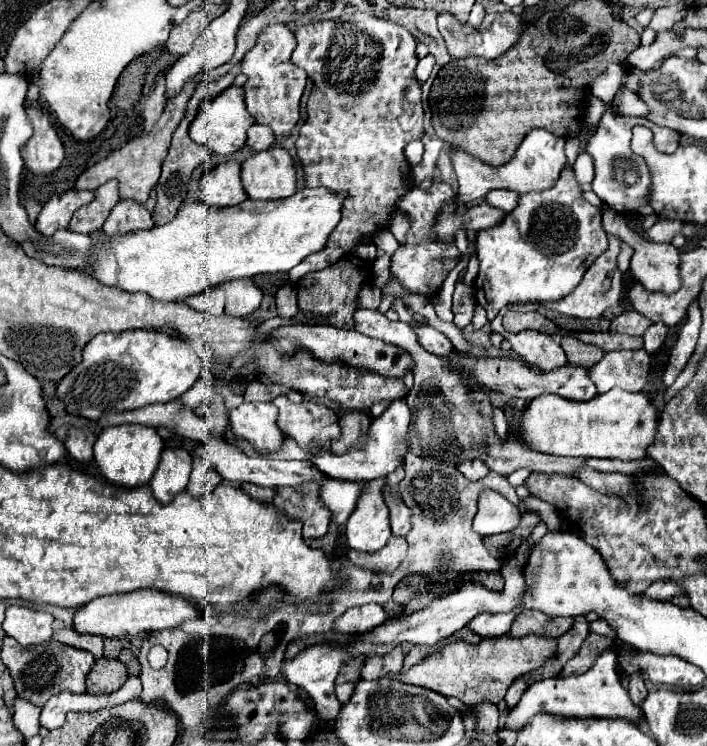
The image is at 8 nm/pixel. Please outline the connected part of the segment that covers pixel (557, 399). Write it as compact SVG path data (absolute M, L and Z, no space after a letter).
M613 388L589 402L571 402L557 394L543 394L529 402L523 414L521 442L537 452L577 458L641 460L655 440L659 410L645 392Z

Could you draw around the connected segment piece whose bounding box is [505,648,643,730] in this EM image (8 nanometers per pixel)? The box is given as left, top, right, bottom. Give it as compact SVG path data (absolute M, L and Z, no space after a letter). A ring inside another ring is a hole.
M609 648L597 658L595 666L589 668L585 674L567 676L567 678L549 678L549 680L539 680L531 684L525 690L521 702L513 710L509 710L505 726L521 730L523 724L539 712L557 714L557 716L573 716L573 718L623 718L639 726L643 712L639 706L631 702L629 692L623 688L619 680L615 664L617 664L615 650Z

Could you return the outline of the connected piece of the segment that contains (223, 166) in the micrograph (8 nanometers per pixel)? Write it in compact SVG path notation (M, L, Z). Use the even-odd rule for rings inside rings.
M221 162L205 174L201 182L201 200L213 206L237 206L249 196L241 184L241 164Z

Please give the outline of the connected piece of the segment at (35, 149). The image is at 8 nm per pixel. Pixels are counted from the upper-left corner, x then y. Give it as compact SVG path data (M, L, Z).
M31 106L29 120L35 128L35 136L21 150L25 168L33 174L43 174L43 176L51 174L61 166L61 162L65 158L65 148L63 148L57 132L55 132L55 126L51 124L49 114L45 110Z

